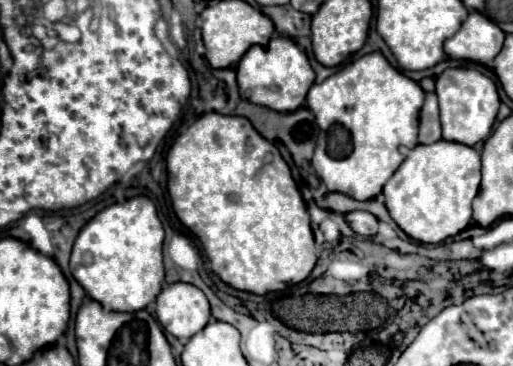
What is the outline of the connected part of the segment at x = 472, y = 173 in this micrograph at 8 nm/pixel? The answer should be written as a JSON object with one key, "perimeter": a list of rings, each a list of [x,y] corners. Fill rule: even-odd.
{"perimeter":[[[457,142],[415,146],[383,188],[385,206],[397,226],[417,242],[439,244],[471,224],[471,202],[479,192],[481,156]]]}

